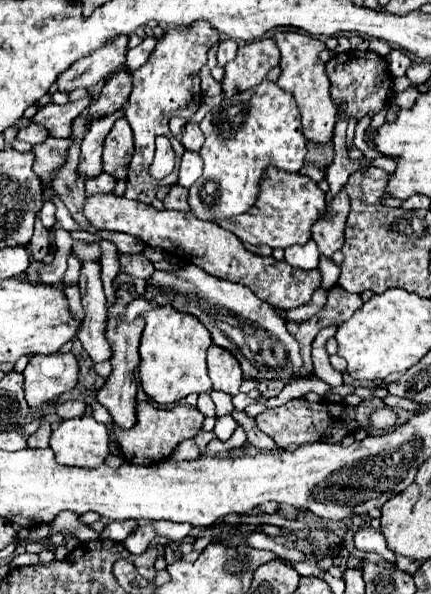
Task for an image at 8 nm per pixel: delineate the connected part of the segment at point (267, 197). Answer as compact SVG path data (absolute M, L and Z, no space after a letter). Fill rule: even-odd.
M270 166L266 178L262 178L262 186L254 206L238 218L222 218L222 220L218 218L214 222L230 230L242 242L250 242L256 246L260 244L268 244L270 248L288 248L292 244L302 246L304 242L310 240L310 228L320 218L324 206L326 206L326 194L308 176L290 174Z

